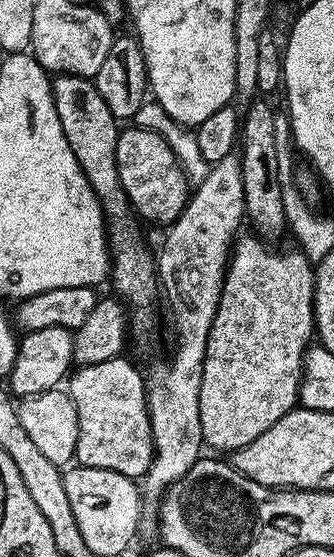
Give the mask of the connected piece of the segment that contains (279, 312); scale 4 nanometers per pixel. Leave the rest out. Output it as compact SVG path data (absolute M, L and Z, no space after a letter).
M240 236L236 240L232 251L231 260L227 262L227 274L223 276L223 286L219 296L217 315L213 319L213 327L209 327L209 343L205 351L205 367L201 371L201 431L203 432L203 444L208 450L220 449L223 455L236 453L241 447L253 443L257 435L265 435L277 419L281 419L290 409L299 405L299 384L303 378L303 354L312 344L315 332L315 271L313 263L298 248L291 247L288 253L278 253L275 247L258 236Z

